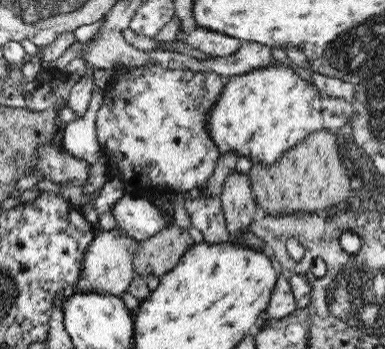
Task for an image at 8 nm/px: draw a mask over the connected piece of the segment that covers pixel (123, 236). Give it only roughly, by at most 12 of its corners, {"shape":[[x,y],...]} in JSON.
{"shape":[[117,225],[87,244],[74,292],[128,290],[139,240]]}

